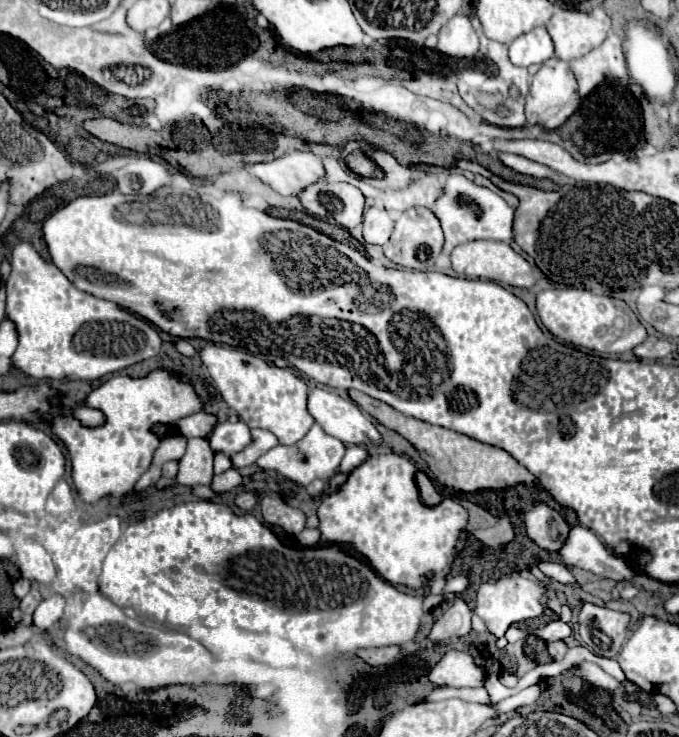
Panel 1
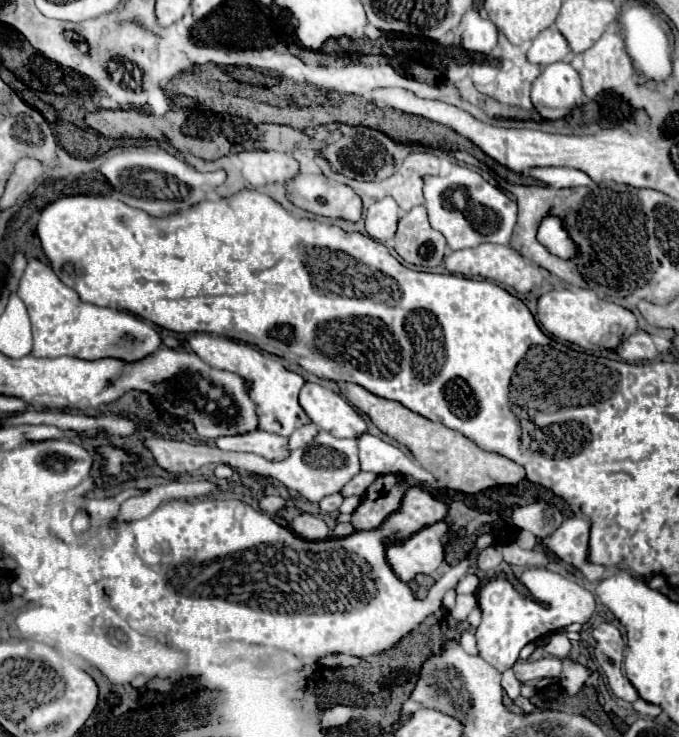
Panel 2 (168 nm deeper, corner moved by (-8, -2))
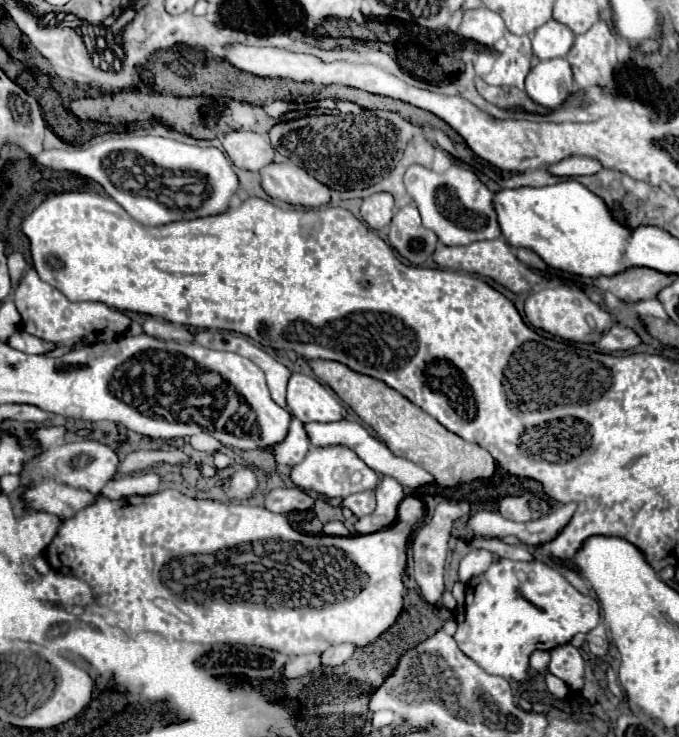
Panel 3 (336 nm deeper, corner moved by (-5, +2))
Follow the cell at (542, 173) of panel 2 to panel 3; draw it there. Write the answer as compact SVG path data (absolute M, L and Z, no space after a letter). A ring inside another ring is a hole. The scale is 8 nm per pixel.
M566 157L560 163L554 163L548 167L552 175L556 177L580 177L580 175L594 175L596 171L602 171L602 165L596 159L588 157Z

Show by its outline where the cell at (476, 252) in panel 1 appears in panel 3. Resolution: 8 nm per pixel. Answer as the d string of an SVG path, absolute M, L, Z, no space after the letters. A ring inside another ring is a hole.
M501 230L498 239L480 239L480 241L474 241L470 245L464 245L464 247L438 245L438 249L434 251L434 261L444 269L474 273L474 275L480 275L480 277L494 279L496 283L510 289L512 293L524 293L524 291L528 291L530 287L534 287L542 281L542 277L538 273L534 273L528 265L524 265L516 259L512 247L502 235Z

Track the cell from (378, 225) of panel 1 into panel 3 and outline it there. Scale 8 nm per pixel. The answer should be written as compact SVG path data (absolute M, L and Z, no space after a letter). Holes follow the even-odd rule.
M374 193L364 199L360 213L368 227L382 231L384 227L388 227L394 215L394 197L390 193Z

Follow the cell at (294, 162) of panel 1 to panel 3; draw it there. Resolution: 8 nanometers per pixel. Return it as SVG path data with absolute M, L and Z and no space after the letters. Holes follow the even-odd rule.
M234 131L222 137L222 145L230 161L246 171L260 171L274 161L276 149L268 143L268 137L252 131Z

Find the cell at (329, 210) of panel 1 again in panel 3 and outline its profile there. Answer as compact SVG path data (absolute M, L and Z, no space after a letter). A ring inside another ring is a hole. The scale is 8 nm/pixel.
M270 163L260 169L264 191L290 205L324 207L330 203L330 191L318 179L312 179L302 167L294 163Z

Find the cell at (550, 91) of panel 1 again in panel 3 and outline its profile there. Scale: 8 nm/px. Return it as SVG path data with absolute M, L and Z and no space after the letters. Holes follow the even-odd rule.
M566 59L540 61L526 77L526 93L546 109L560 107L572 93L572 67Z

